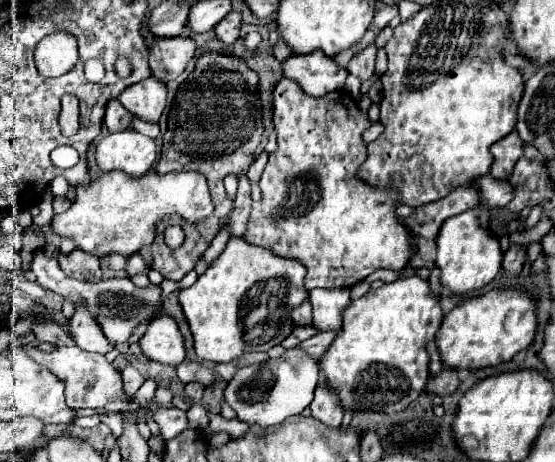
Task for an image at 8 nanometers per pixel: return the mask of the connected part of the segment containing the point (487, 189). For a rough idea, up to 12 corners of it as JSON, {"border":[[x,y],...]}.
{"border":[[486,174],[474,180],[488,208],[506,206],[514,198],[508,180]]}

